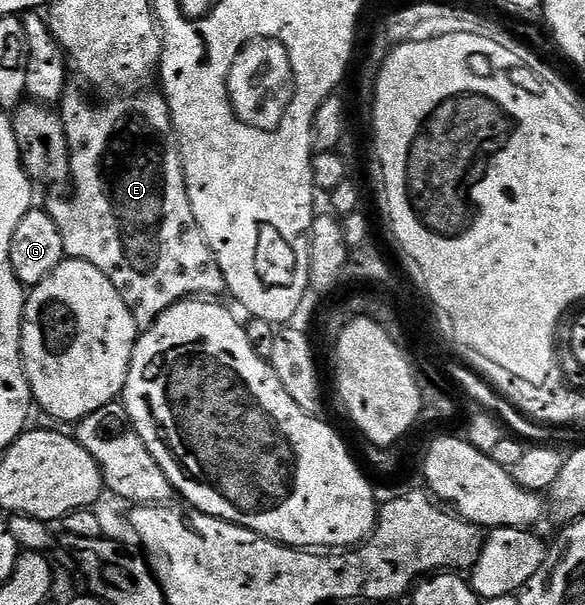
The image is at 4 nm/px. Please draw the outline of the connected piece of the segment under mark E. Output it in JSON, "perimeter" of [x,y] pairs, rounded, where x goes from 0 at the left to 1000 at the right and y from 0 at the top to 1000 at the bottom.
{"perimeter":[[[120,144],[101,167],[101,190],[118,236],[118,289],[125,319],[118,331],[91,331],[80,337],[80,349],[101,374],[101,387],[108,387],[108,407],[113,425],[120,430],[145,430],[156,440],[162,440],[174,450],[186,464],[203,479],[203,493],[224,512],[224,526],[231,526],[231,539],[238,545],[255,542],[280,519],[292,506],[299,506],[308,496],[325,493],[378,493],[386,488],[385,461],[381,446],[374,446],[374,433],[340,374],[340,367],[330,352],[330,342],[320,321],[316,306],[316,276],[309,266],[309,236],[303,233],[303,218],[296,212],[296,197],[289,187],[289,170],[282,167],[280,157],[274,150],[241,152],[236,159],[227,155],[207,155],[202,165],[186,165],[181,172],[157,172],[135,147]]]}

